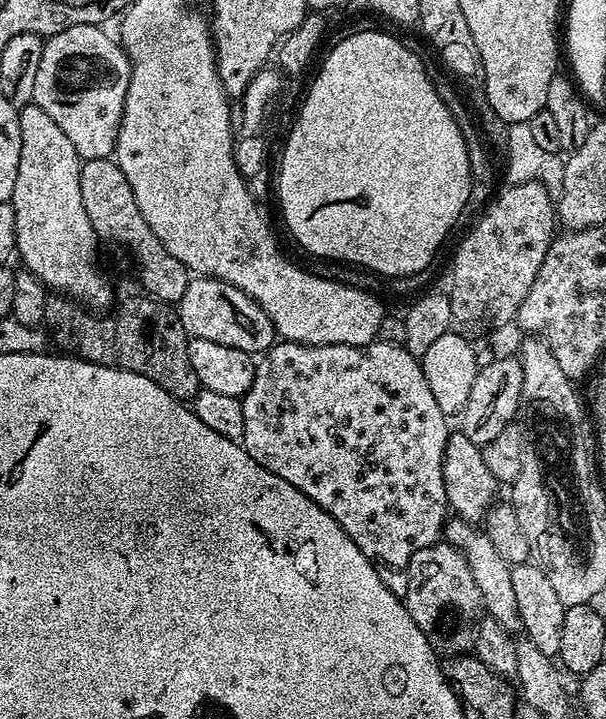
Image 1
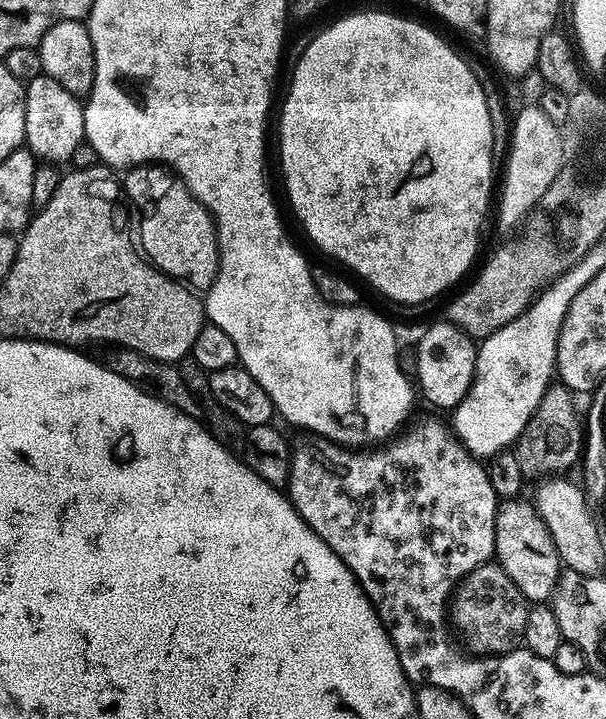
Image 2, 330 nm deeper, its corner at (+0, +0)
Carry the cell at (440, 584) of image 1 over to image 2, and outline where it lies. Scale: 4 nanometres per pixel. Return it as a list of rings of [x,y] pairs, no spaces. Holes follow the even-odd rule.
[[[499,563],[479,564],[456,585],[450,597],[450,628],[464,639],[473,657],[499,658],[523,641],[529,607],[529,601],[500,569]]]

